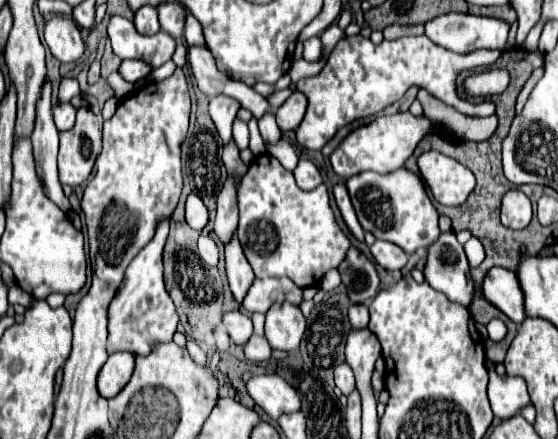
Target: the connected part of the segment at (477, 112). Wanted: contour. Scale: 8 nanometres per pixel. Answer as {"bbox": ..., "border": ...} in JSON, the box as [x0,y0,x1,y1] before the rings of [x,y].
{"bbox":[297,34,501,150],"border":[[[425,34],[423,36],[405,36],[393,42],[383,40],[383,44],[373,44],[363,36],[343,38],[333,52],[325,68],[317,76],[301,78],[297,90],[303,92],[309,100],[303,122],[297,128],[297,142],[309,150],[321,150],[343,126],[353,120],[373,116],[387,106],[403,98],[409,86],[417,84],[429,90],[439,100],[455,106],[459,112],[469,116],[491,116],[495,114],[495,104],[491,100],[471,102],[457,96],[457,76],[463,70],[489,68],[501,56],[501,50],[475,50],[469,54],[457,54],[443,46],[433,44]]]}

